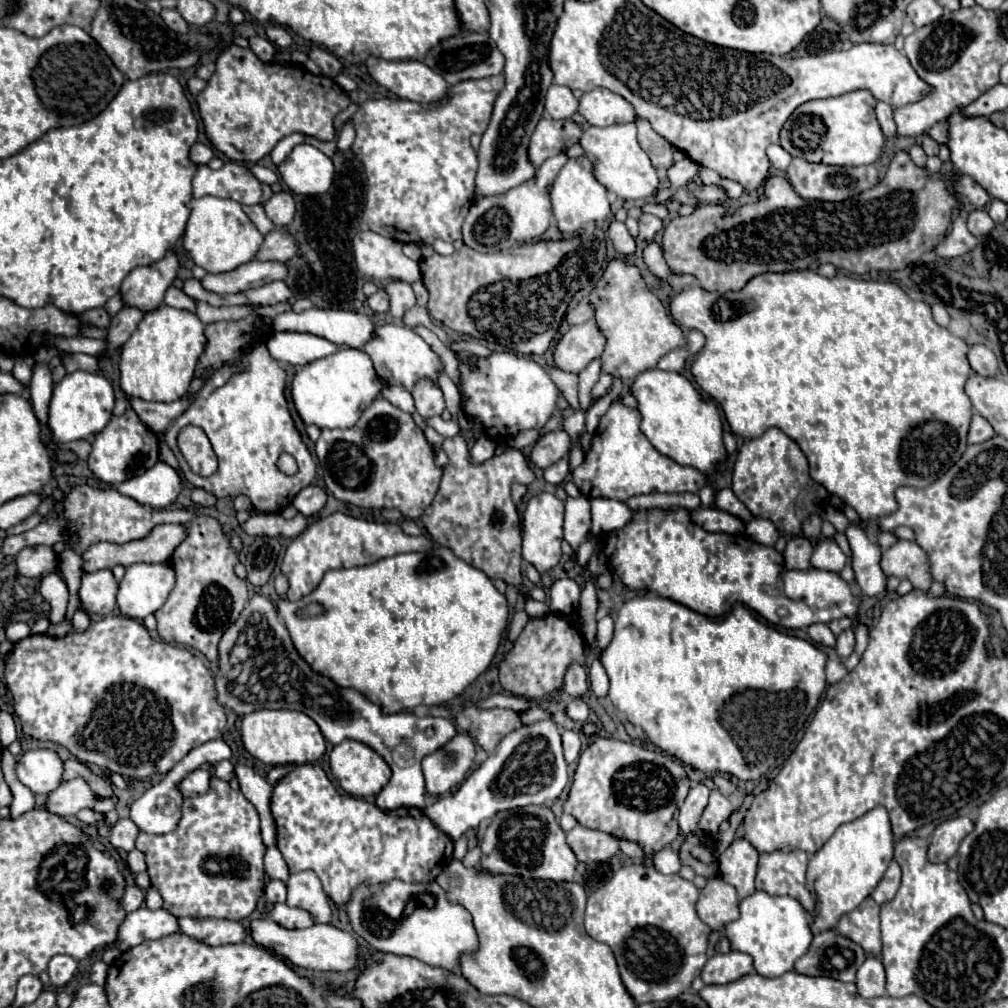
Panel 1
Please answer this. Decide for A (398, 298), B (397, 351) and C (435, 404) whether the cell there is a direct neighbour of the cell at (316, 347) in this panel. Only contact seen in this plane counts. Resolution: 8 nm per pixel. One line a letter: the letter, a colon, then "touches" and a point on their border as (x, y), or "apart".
A: apart
B: apart
C: apart

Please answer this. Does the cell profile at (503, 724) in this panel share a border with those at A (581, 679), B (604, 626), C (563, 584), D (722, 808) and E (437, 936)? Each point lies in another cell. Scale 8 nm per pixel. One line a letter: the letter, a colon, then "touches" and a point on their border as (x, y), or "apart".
A: apart
B: apart
C: apart
D: apart
E: apart

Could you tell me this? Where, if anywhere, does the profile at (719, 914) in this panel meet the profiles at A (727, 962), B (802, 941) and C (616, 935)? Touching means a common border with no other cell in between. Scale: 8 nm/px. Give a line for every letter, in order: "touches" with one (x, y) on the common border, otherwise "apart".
A: apart
B: touches (734, 919)
C: touches (699, 916)

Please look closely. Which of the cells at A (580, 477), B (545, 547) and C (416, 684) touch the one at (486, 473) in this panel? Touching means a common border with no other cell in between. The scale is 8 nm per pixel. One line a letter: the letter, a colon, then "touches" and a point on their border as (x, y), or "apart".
A: apart
B: touches (521, 538)
C: touches (465, 561)

